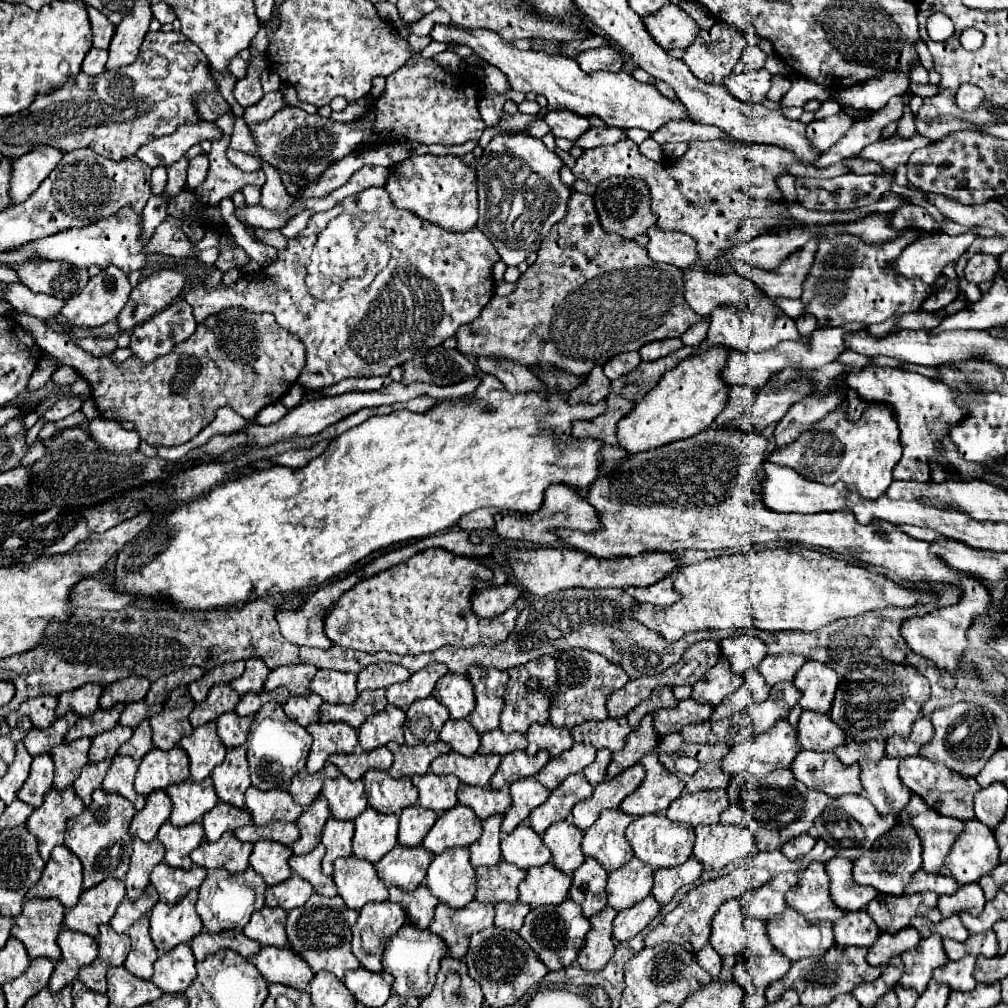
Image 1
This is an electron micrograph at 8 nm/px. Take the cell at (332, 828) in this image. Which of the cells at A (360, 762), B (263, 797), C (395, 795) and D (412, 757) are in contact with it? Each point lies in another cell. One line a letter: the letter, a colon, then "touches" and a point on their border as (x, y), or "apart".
A: apart
B: apart
C: apart
D: apart

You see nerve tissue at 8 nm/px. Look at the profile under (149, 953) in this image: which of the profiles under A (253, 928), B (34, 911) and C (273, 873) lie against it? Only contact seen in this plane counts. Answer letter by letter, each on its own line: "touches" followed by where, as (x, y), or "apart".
A: apart
B: apart
C: apart

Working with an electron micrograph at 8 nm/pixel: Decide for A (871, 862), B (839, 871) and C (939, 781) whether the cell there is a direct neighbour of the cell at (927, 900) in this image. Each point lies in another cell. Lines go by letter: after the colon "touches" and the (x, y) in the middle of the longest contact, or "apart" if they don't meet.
A: touches (891, 894)
B: touches (871, 901)
C: apart

